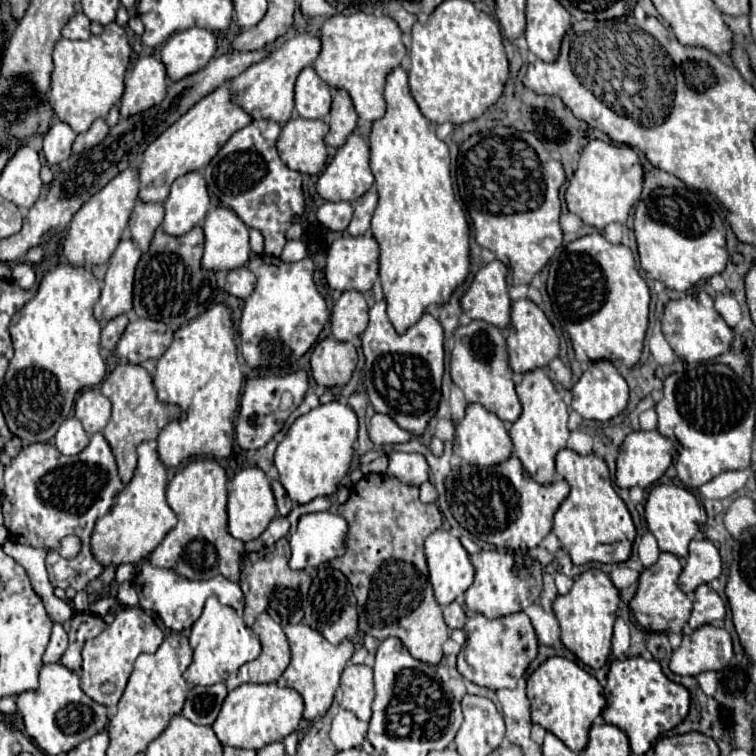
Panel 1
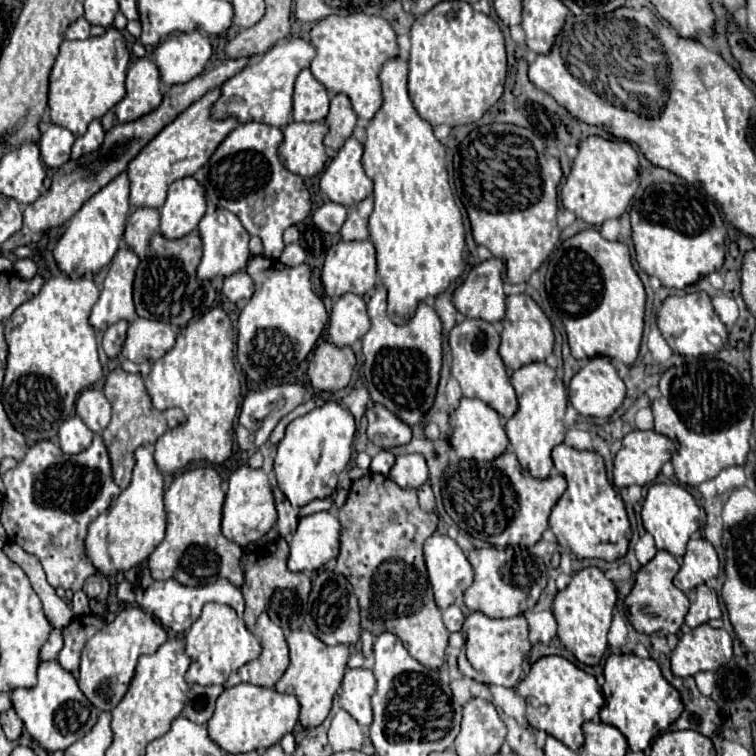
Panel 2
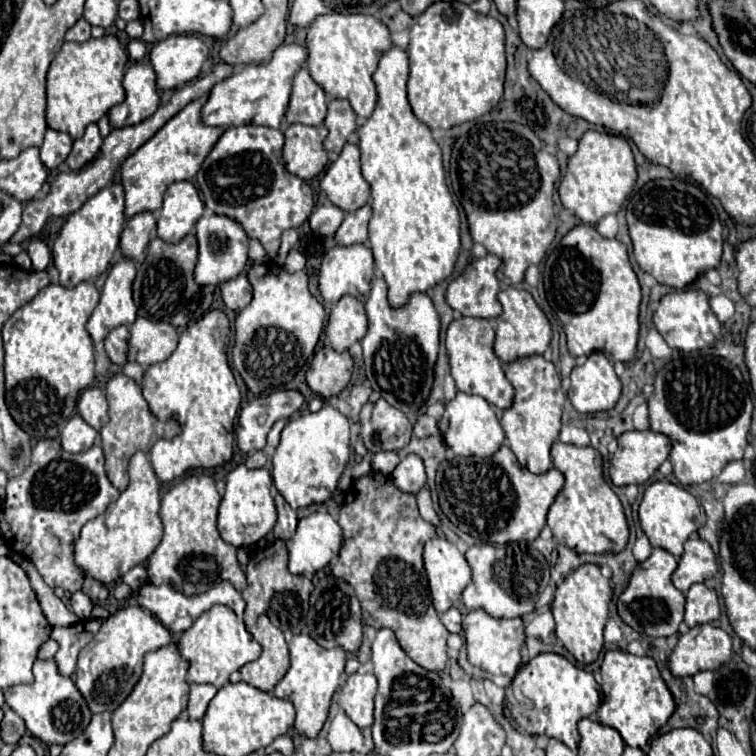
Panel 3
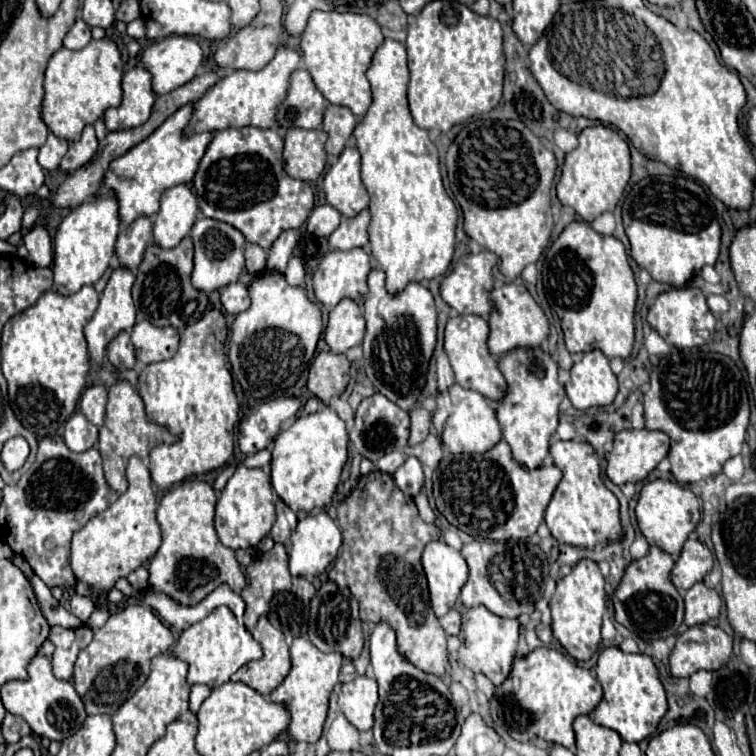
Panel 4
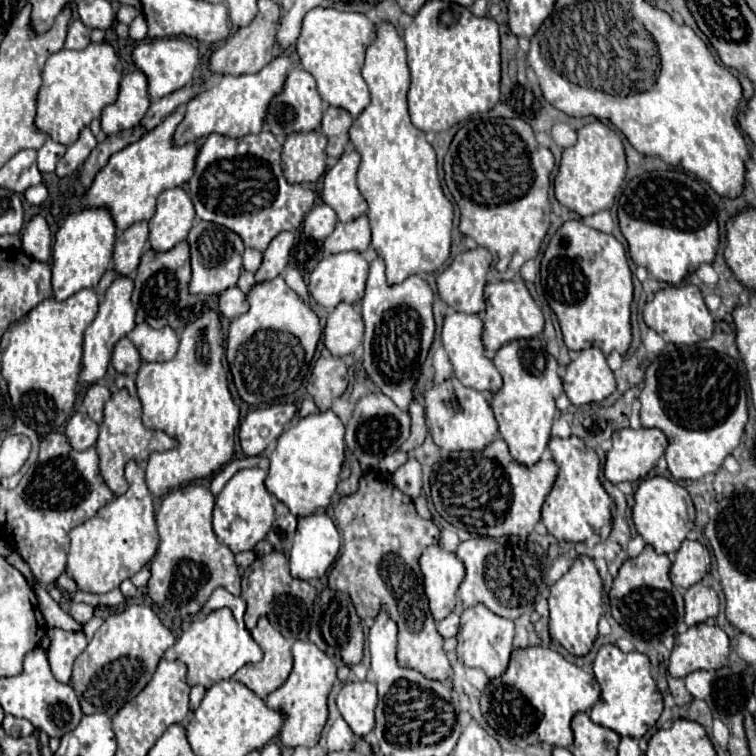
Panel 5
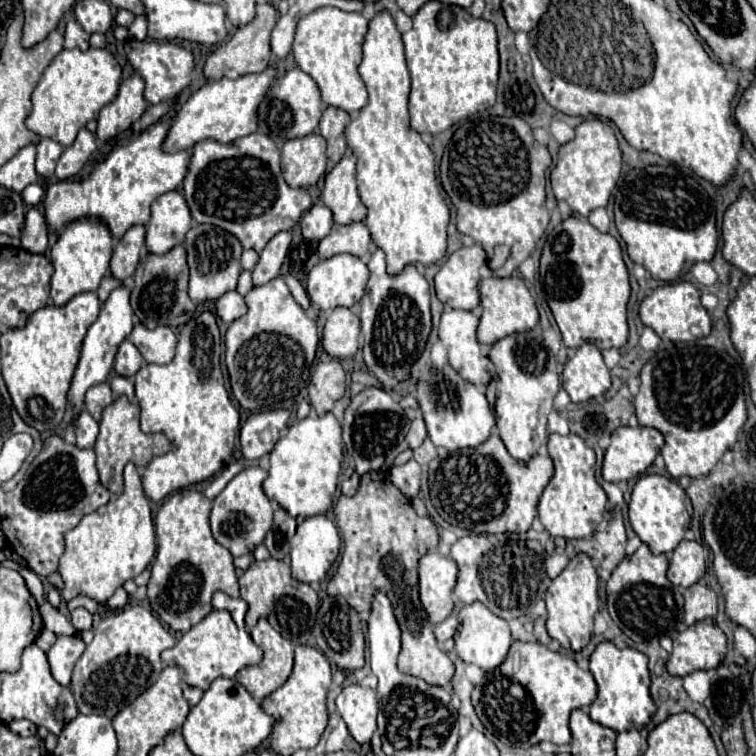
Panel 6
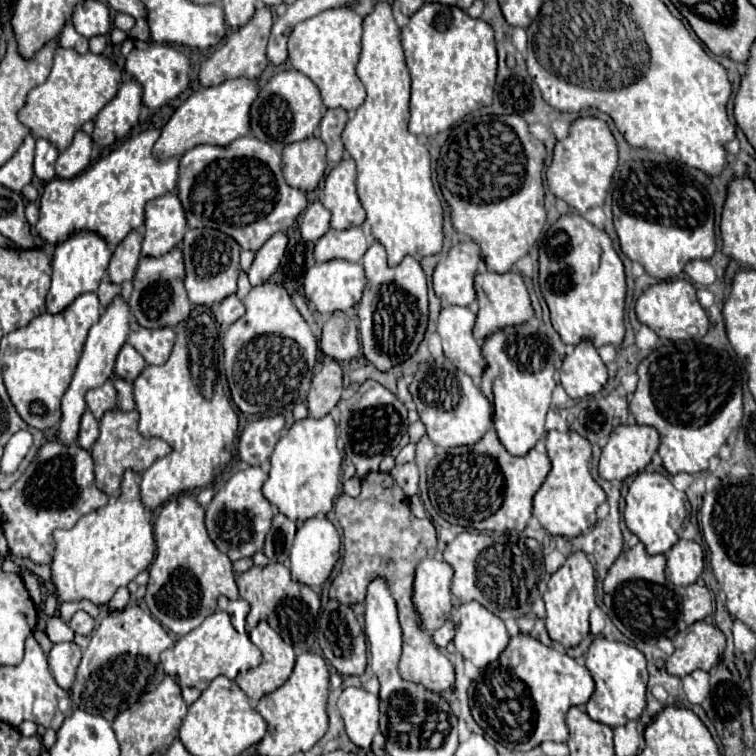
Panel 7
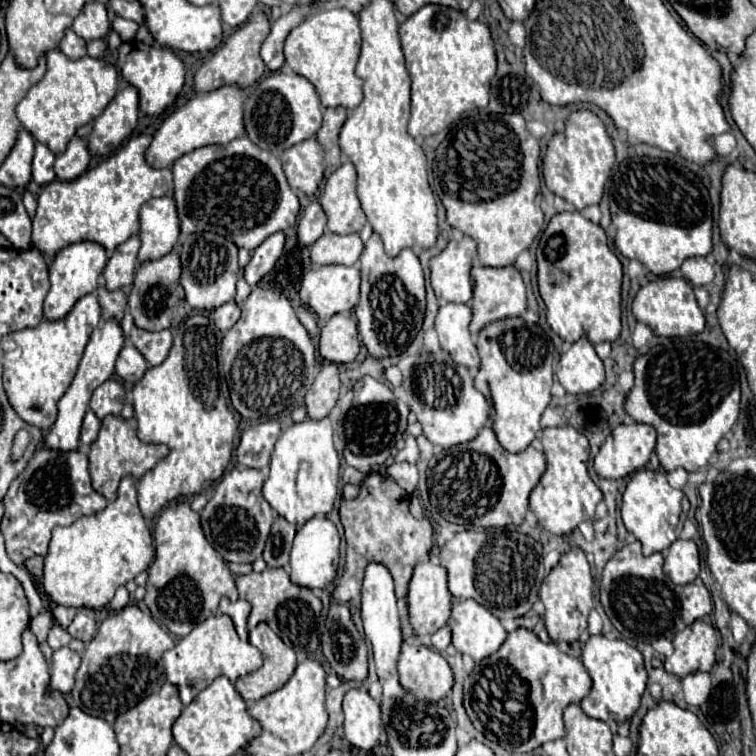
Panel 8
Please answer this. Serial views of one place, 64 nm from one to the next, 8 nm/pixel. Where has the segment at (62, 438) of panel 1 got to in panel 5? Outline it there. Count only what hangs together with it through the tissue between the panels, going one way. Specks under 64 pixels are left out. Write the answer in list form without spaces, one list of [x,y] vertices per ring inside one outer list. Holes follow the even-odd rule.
[[[76,412],[68,426],[66,426],[66,436],[70,440],[70,446],[74,450],[86,450],[90,446],[96,444],[96,438],[98,438],[98,424],[94,420],[88,418],[86,412]]]

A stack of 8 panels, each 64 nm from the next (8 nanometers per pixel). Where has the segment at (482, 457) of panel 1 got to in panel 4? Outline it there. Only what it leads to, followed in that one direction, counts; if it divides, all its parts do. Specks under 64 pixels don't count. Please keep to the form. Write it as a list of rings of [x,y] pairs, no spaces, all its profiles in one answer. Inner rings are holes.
[[[454,384],[448,390],[438,392],[434,400],[436,400],[436,410],[432,414],[432,426],[436,428],[444,450],[482,454],[502,438],[502,430],[498,426],[494,408],[488,404],[488,398],[484,398],[480,392],[466,390],[460,388],[460,384]]]

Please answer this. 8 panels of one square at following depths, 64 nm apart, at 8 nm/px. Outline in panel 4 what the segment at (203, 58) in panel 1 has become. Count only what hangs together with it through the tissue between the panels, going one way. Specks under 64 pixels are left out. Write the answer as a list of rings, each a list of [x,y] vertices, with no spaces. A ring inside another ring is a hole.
[[[168,36],[150,42],[140,52],[140,62],[152,74],[152,90],[160,96],[190,82],[196,76],[202,56],[202,48],[196,40]]]

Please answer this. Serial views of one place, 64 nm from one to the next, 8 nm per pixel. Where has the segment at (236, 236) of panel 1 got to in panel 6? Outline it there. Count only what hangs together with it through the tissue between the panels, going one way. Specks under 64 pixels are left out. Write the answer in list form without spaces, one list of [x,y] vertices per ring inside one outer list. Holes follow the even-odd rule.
[[[196,224],[188,230],[184,248],[188,254],[188,268],[190,268],[188,296],[192,300],[198,300],[198,302],[218,300],[220,296],[224,296],[224,292],[236,290],[236,282],[242,272],[242,266],[240,266],[242,244],[238,242],[236,236],[210,224]]]

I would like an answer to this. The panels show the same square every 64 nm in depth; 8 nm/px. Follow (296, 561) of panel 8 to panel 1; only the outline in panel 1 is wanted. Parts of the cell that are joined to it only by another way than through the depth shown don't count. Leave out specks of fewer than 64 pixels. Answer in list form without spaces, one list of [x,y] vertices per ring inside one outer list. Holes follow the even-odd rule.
[[[316,512],[306,514],[298,520],[298,530],[289,538],[289,545],[292,548],[289,566],[292,570],[304,570],[308,566],[316,568],[332,558],[338,558],[344,552],[344,538],[348,532],[348,524],[344,518],[332,512]]]

